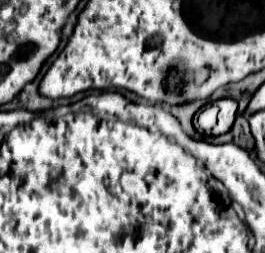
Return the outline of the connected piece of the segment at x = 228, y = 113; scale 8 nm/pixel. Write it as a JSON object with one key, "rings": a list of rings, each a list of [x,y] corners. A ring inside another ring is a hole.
{"rings":[[[218,99],[218,101],[214,101],[214,105],[220,109],[220,113],[218,113],[218,123],[212,129],[212,135],[228,133],[232,129],[232,125],[234,125],[238,105],[233,99]]]}

